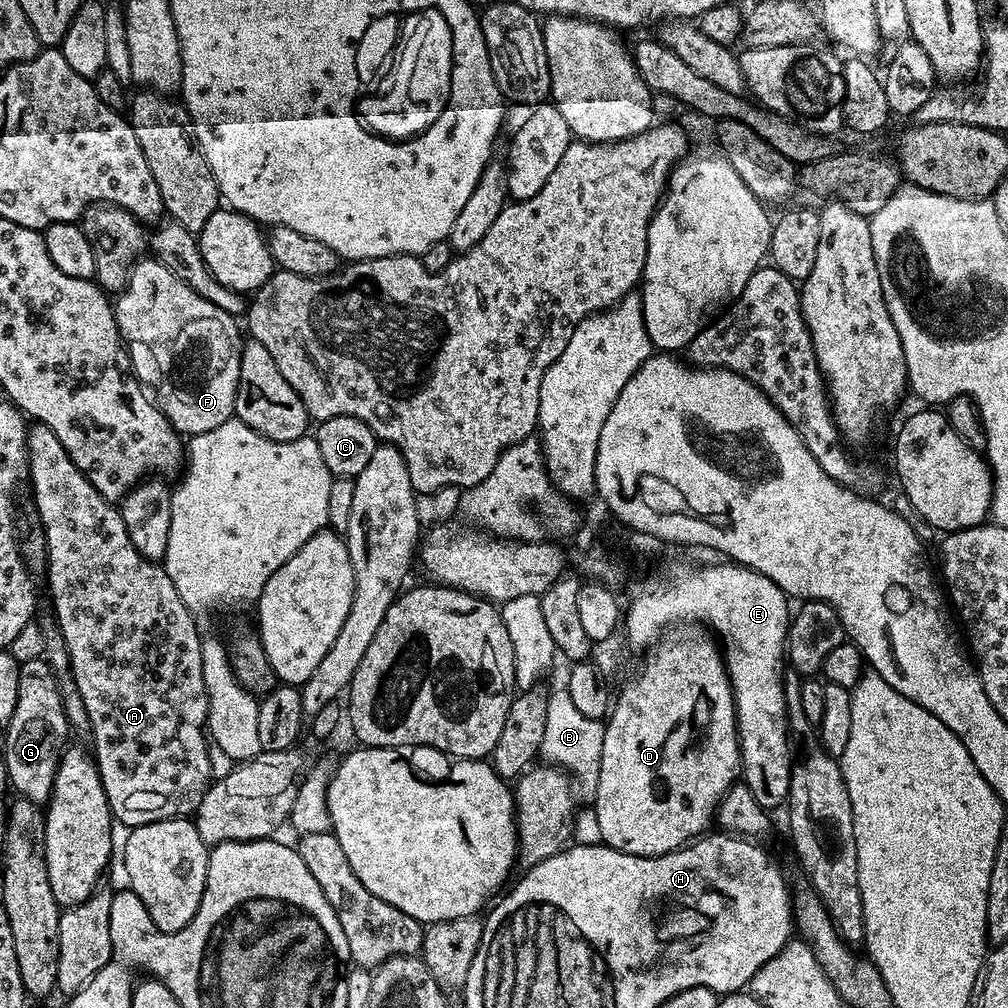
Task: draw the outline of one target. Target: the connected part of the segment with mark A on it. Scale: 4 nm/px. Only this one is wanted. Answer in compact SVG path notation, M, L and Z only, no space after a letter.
M39 422L28 428L28 476L32 480L32 496L36 499L36 512L40 515L41 524L39 527L43 531L44 545L48 551L46 573L48 572L48 588L52 591L52 604L56 607L56 624L60 627L57 628L58 634L64 639L72 681L76 684L78 694L82 694L86 714L90 718L94 761L96 769L100 771L102 786L106 790L113 817L119 823L121 820L128 830L159 820L191 817L198 810L209 784L213 781L208 753L210 740L206 735L208 699L202 682L202 632L196 629L197 617L188 611L178 590L174 590L174 582L170 582L170 574L166 574L163 563L148 560L138 554L138 550L134 550L134 542L130 542L130 534L126 534L126 522L122 522L117 505L102 498L102 494L94 490L94 486L70 458L70 454L66 454L66 446L58 442L58 434L54 434L54 430Z

